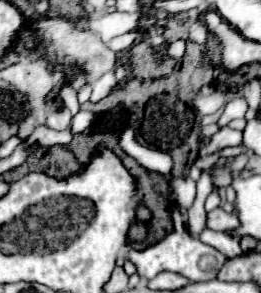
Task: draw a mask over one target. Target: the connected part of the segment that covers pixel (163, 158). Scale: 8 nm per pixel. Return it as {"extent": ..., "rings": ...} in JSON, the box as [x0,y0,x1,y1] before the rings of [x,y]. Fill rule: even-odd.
{"extent":[139,148,173,174],"rings":[[[155,148],[147,150],[143,154],[143,158],[139,160],[139,164],[143,168],[153,170],[153,172],[159,172],[159,174],[169,174],[171,172],[171,166],[173,166],[171,156],[167,152],[161,152],[161,150],[155,150]]]}

